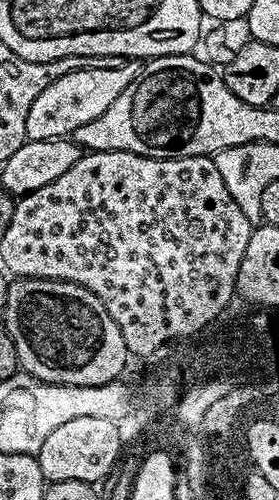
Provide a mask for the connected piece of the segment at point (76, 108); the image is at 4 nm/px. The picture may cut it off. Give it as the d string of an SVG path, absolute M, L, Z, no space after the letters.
M124 63L121 67L105 71L78 69L69 75L61 75L61 79L49 83L49 87L45 87L45 91L41 91L41 95L37 95L37 99L33 99L29 107L29 115L25 119L27 140L70 138L82 124L97 119L109 109L109 105L136 77L137 69L131 65L134 64Z

